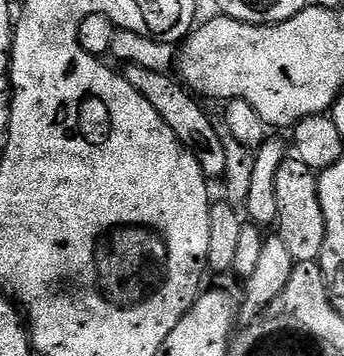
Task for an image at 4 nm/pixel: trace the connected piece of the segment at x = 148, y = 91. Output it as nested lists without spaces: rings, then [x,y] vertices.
[[[125,64],[123,75],[128,84],[135,86],[135,90],[139,90],[139,94],[143,94],[143,98],[147,98],[147,102],[151,102],[151,106],[155,106],[155,110],[163,118],[163,122],[167,122],[167,126],[171,126],[175,138],[179,138],[179,142],[183,142],[183,146],[188,148],[193,157],[197,159],[203,174],[207,178],[224,177],[229,161],[225,141],[222,133],[217,133],[212,118],[205,113],[204,106],[206,107],[206,105],[190,92],[176,75],[169,72],[156,72],[147,70],[147,66]]]

